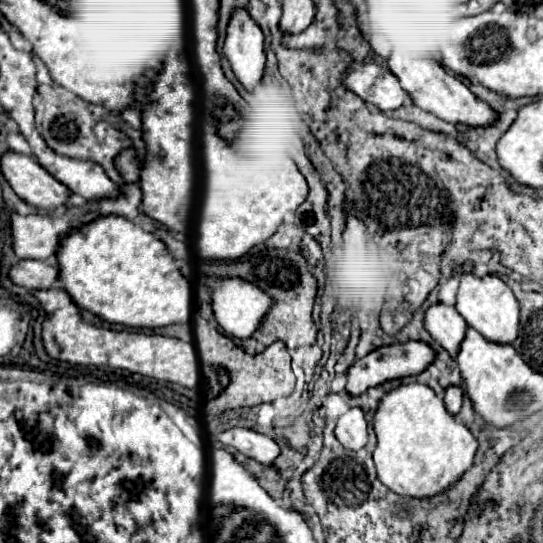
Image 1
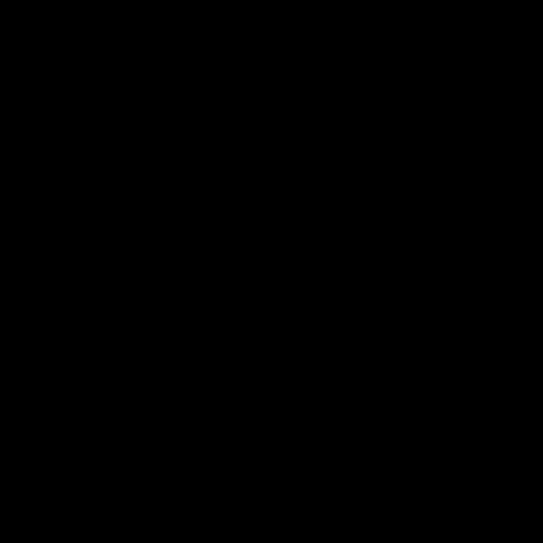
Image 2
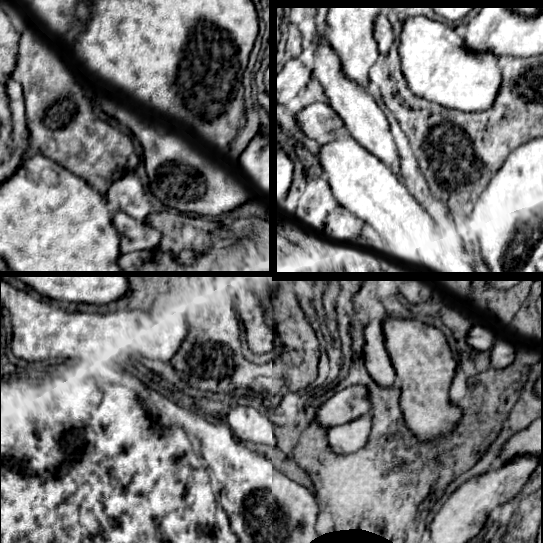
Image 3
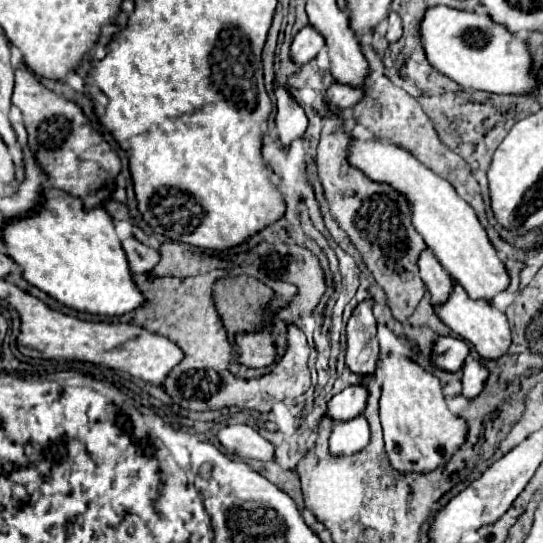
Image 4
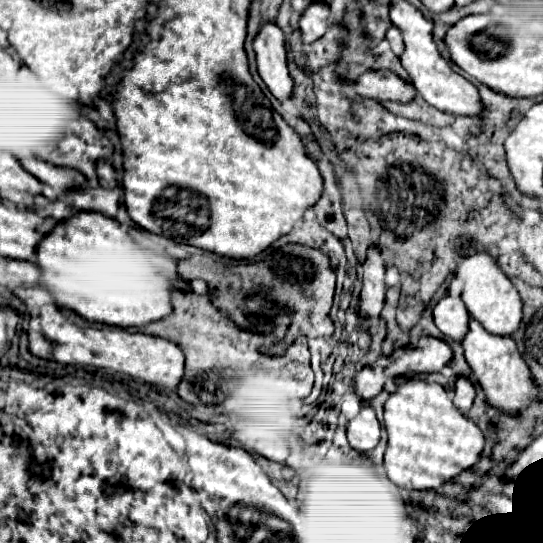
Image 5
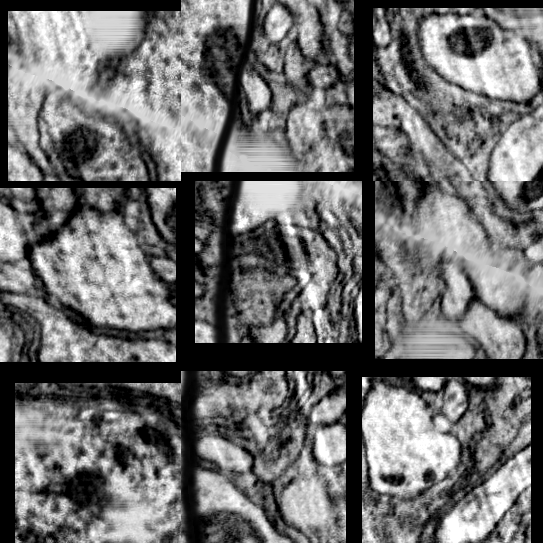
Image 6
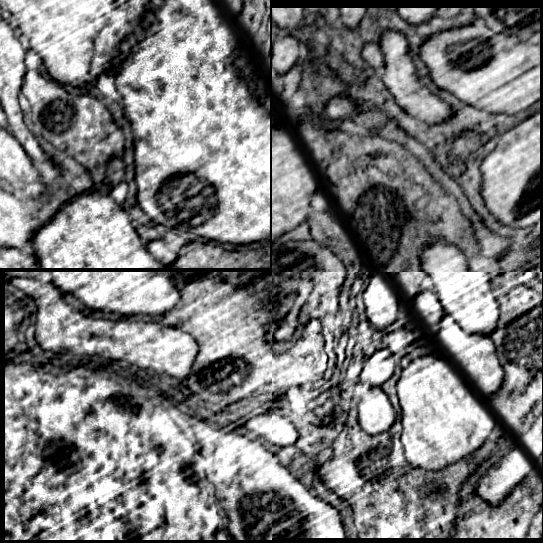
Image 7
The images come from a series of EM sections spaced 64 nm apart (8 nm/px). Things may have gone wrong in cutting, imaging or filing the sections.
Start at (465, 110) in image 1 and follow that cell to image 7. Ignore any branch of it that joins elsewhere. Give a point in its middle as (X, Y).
(401, 77)

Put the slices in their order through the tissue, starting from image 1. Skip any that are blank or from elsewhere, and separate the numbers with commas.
1, 5, 7, 6, 4, 3

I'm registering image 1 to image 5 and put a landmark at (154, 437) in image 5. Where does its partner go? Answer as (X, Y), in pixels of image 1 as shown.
(174, 436)

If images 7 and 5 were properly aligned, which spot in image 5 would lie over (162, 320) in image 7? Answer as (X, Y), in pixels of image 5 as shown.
(149, 329)

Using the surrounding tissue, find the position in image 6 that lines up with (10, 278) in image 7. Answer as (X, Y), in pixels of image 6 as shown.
(15, 297)

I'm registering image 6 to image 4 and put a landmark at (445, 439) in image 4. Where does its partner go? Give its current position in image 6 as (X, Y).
(431, 457)

